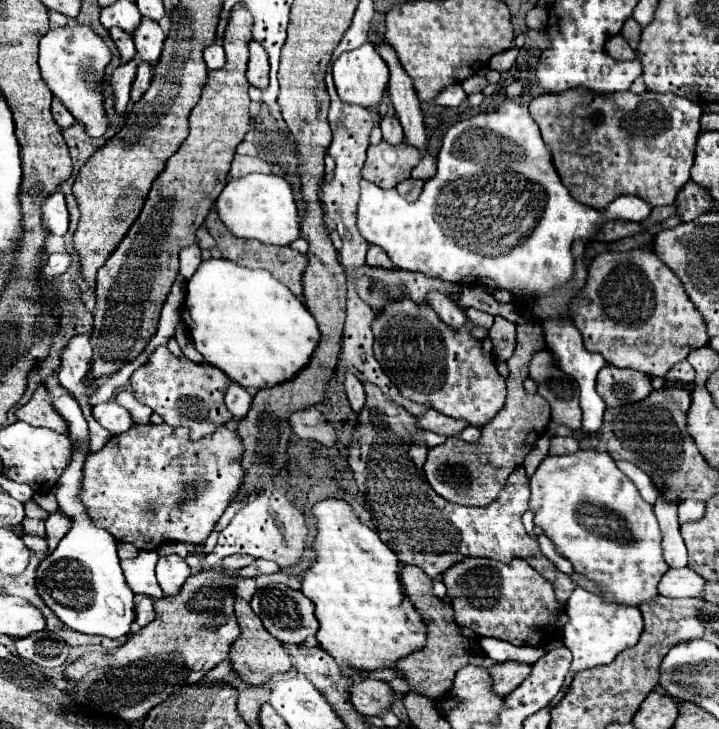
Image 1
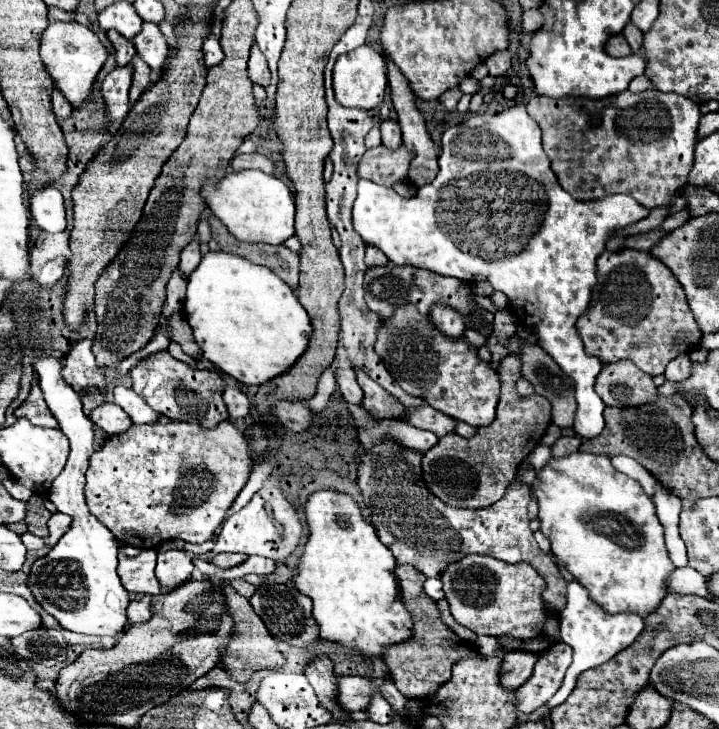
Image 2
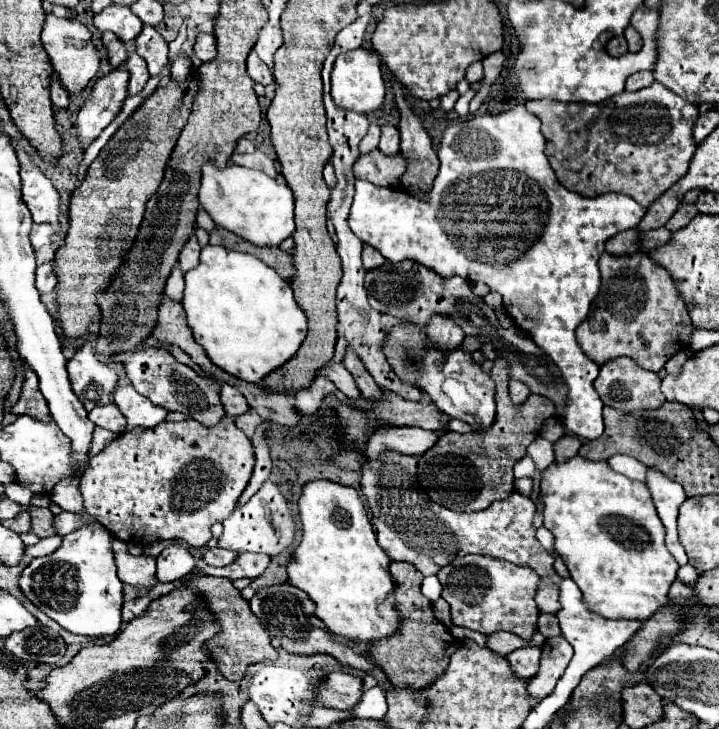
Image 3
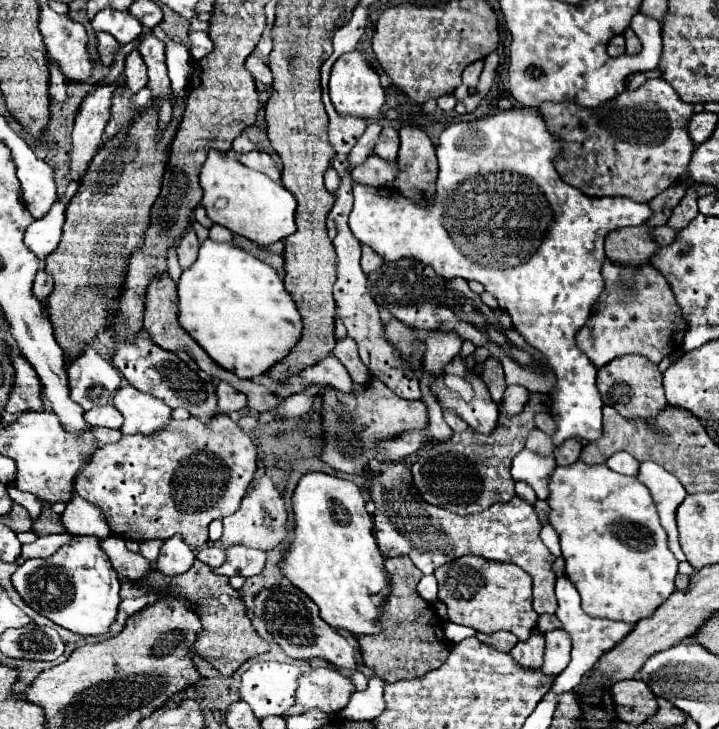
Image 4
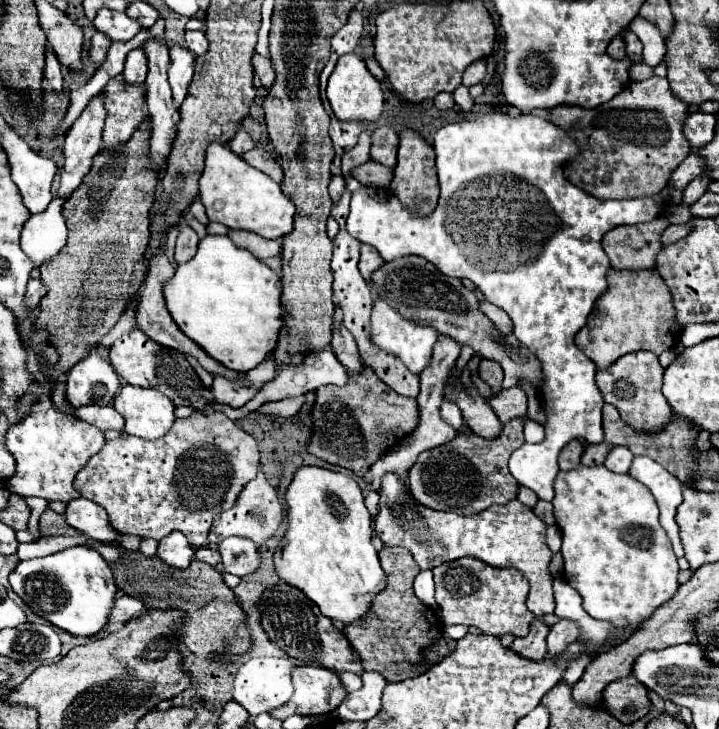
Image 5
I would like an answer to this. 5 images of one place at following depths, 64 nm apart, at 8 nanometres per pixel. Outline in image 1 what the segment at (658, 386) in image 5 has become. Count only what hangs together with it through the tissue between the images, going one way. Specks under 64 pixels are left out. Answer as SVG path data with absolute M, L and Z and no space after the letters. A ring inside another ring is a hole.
M606 364L598 372L596 390L606 406L624 406L646 398L646 394L652 392L652 384L650 378L638 370Z

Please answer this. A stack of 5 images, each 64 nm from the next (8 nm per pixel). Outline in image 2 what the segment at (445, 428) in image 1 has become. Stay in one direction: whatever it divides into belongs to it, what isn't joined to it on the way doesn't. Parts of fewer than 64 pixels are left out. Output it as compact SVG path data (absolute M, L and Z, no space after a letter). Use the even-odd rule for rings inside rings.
M424 404L424 406L416 408L416 410L408 410L406 416L404 416L404 420L410 422L412 426L416 426L416 428L434 432L440 438L446 436L446 434L452 434L454 428L456 428L456 424L458 424L458 420L454 420L454 418L450 418L450 416L434 410L428 404Z

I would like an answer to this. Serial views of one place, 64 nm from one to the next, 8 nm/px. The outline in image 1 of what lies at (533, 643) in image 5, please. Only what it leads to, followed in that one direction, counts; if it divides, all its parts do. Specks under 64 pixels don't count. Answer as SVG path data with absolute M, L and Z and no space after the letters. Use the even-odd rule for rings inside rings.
M504 662L504 664L494 664L490 668L490 678L492 678L492 686L494 692L500 698L506 698L512 690L516 690L516 686L522 684L524 678L528 678L532 666L528 664L518 664L518 662Z

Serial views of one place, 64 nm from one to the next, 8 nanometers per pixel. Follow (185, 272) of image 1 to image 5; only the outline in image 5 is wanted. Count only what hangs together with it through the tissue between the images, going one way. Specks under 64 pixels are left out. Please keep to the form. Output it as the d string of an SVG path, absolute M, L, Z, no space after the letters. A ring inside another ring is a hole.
M182 222L182 226L178 226L178 230L180 230L180 234L176 240L176 262L186 262L188 258L192 258L196 254L200 238L186 222Z

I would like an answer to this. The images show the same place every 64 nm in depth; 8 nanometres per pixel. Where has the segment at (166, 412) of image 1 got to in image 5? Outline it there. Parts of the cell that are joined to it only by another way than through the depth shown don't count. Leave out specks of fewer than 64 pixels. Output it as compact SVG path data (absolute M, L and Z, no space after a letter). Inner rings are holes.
M138 328L122 334L112 344L110 364L116 370L116 374L122 376L128 384L158 390L158 392L166 394L176 406L184 404L184 406L192 406L196 412L204 412L214 402L212 390L202 384L202 380L192 370L192 366L188 364L184 354L150 342L150 338L146 338L146 334L142 334L142 330L138 330Z

